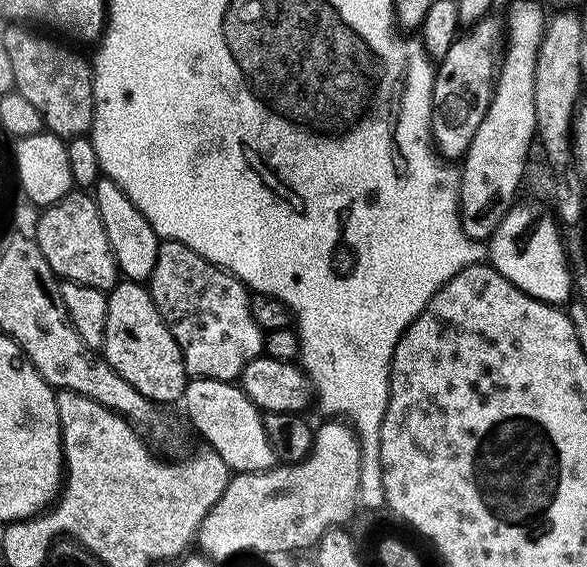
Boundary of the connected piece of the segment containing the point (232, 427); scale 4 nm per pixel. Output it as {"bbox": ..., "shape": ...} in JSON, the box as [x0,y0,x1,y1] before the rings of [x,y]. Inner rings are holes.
{"bbox":[181,378,276,475],"shape":[[[188,378],[187,388],[181,400],[181,407],[187,410],[187,419],[195,426],[202,442],[225,461],[233,473],[248,475],[258,471],[268,471],[276,466],[273,445],[269,433],[263,428],[264,412],[234,382],[226,383],[216,379]]]}

